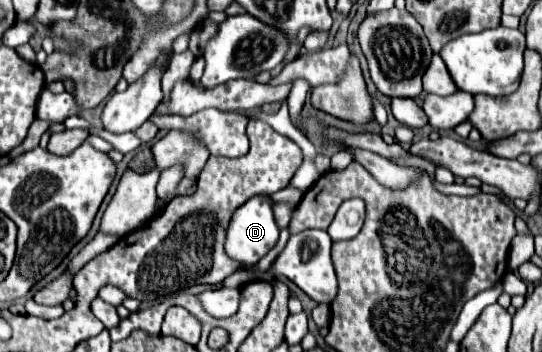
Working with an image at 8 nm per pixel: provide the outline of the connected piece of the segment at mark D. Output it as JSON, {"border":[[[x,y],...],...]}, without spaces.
{"border":[[[250,198],[246,204],[242,204],[234,214],[232,214],[232,222],[228,224],[226,230],[226,254],[228,258],[246,264],[246,266],[254,266],[270,248],[274,248],[274,244],[278,242],[278,226],[274,220],[274,212],[272,206],[262,200],[262,198]]]}

